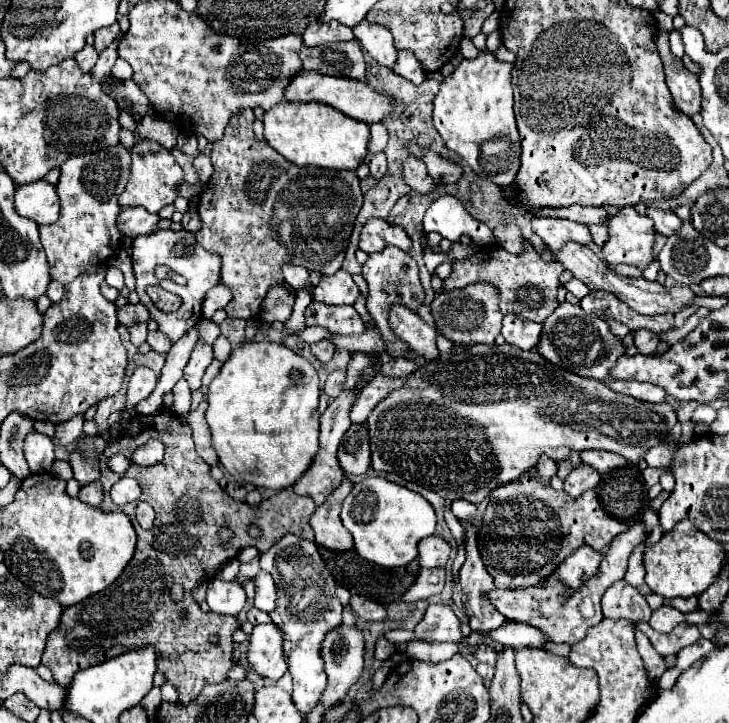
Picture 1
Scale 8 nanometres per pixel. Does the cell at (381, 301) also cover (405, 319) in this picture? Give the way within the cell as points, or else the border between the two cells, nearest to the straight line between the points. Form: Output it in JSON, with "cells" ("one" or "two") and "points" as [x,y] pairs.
{"cells":"two","points":[[408,347],[391,330],[388,323],[389,312],[391,311],[391,306],[394,306],[396,303],[404,304],[410,309],[417,311]]}

